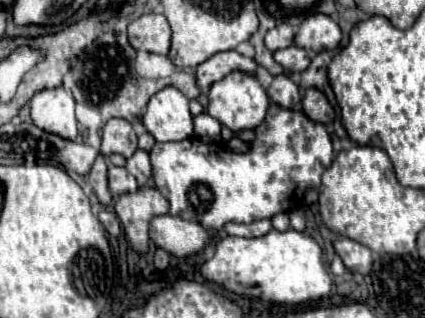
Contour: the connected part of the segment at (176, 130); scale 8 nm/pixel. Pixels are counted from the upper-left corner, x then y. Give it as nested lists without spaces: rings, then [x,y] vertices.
[[[163,88],[149,100],[143,126],[157,142],[191,138],[193,116],[189,114],[189,100],[177,88]]]

